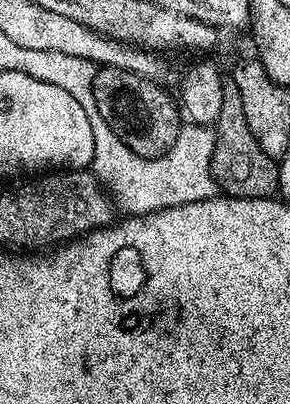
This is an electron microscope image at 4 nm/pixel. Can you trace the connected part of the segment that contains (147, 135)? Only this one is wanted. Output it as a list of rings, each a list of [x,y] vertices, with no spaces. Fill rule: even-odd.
[[[101,67],[93,82],[99,117],[103,117],[105,124],[119,136],[123,145],[127,145],[127,149],[144,159],[158,159],[177,139],[179,107],[174,96],[172,99],[161,85],[114,67]]]

